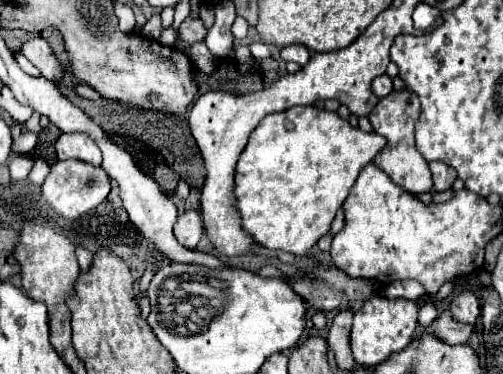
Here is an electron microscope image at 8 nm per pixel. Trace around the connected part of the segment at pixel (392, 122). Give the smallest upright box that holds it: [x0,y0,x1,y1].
[368,90,432,196]

